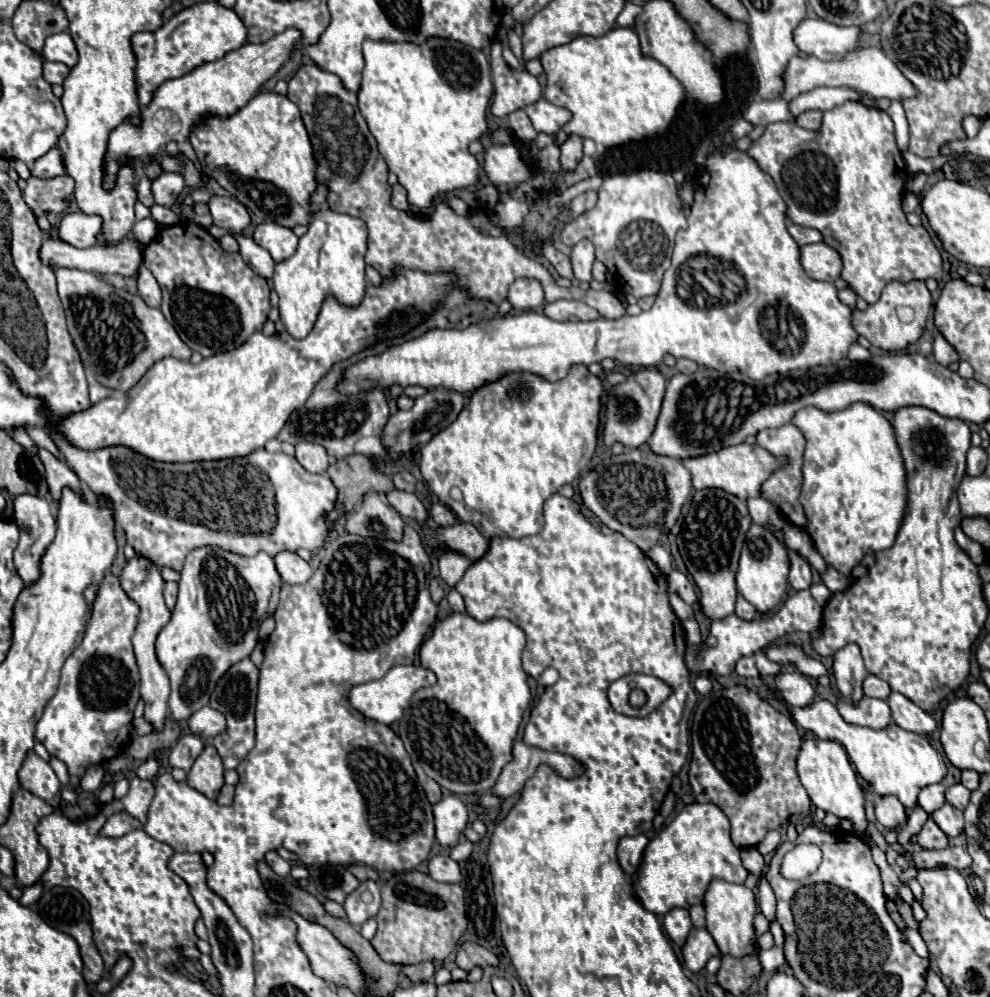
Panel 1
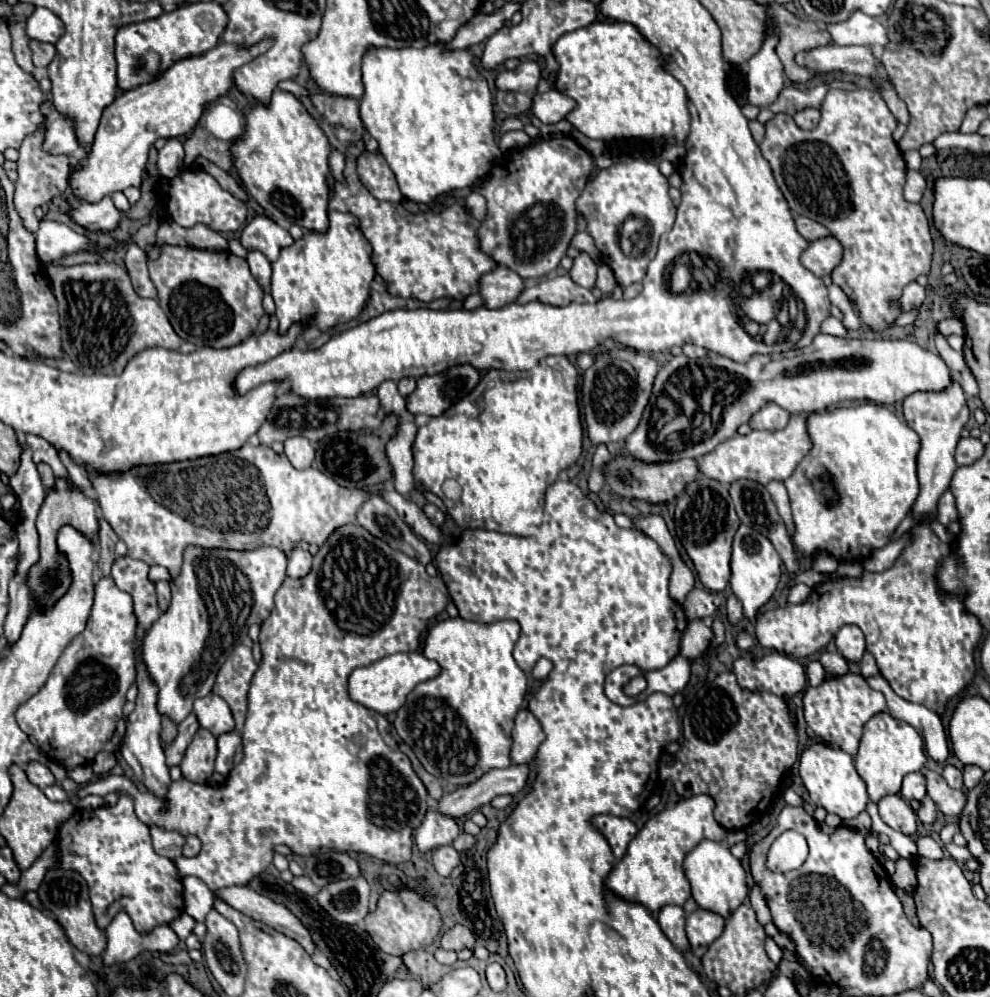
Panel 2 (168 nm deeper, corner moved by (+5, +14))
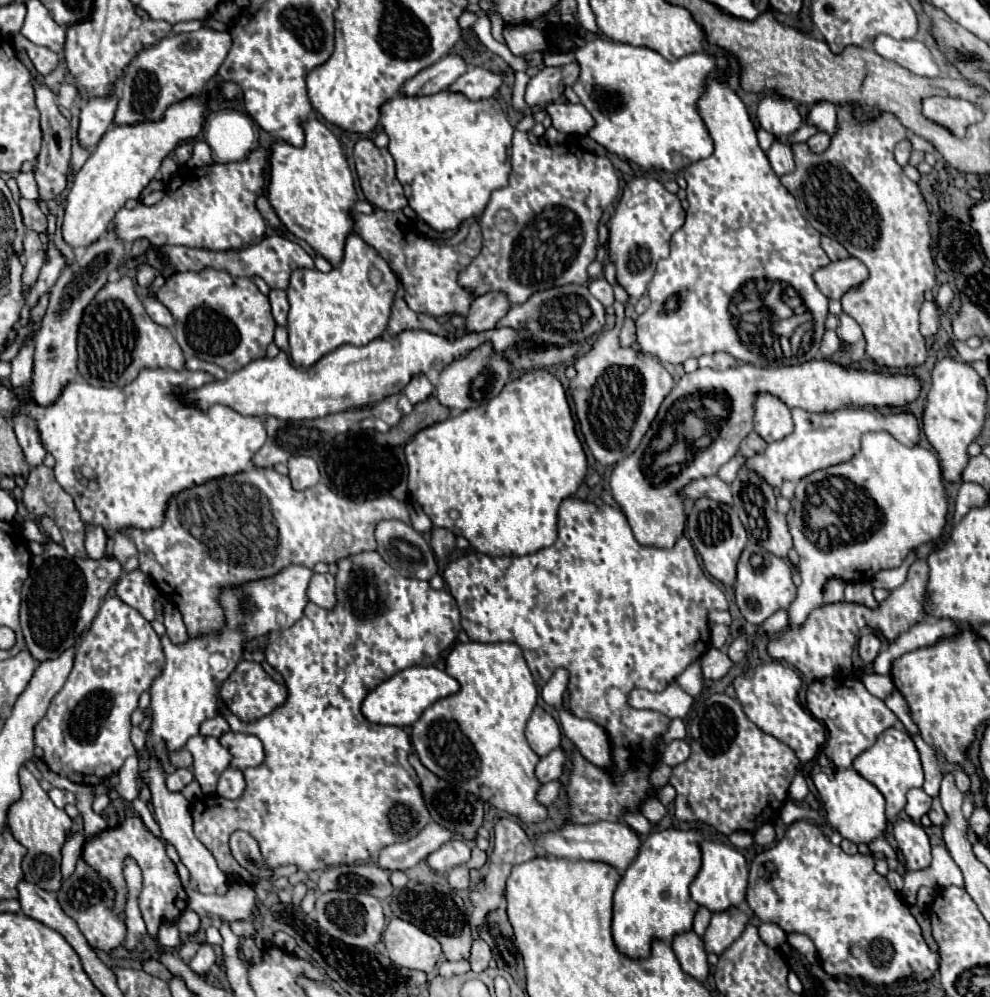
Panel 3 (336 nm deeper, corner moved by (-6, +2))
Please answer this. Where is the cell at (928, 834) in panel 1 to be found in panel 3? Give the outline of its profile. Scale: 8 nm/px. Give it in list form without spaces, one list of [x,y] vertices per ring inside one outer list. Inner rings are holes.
[[[934,797],[932,799],[932,807],[928,811],[928,817],[930,817],[932,825],[942,825],[946,821],[946,813],[944,813],[944,809],[940,805],[940,797]]]

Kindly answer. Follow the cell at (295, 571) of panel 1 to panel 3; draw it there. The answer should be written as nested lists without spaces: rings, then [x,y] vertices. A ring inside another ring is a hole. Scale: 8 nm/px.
[[[314,573],[308,589],[308,597],[312,603],[316,603],[322,609],[334,609],[336,605],[336,583],[330,573],[318,575]]]

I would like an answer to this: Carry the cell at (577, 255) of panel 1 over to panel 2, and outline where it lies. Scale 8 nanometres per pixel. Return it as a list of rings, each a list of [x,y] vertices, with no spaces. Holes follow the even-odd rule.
[[[579,253],[575,259],[573,259],[573,267],[569,271],[571,279],[581,285],[581,287],[587,287],[591,289],[595,285],[595,277],[597,277],[597,265],[595,261],[587,255],[587,253]]]

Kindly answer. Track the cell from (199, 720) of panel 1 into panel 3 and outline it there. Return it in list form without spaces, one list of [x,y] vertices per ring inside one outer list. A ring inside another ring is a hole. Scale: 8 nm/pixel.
[[[228,731],[220,737],[220,743],[232,753],[230,767],[244,771],[248,767],[258,767],[264,763],[264,749],[262,743],[254,735],[242,735]]]

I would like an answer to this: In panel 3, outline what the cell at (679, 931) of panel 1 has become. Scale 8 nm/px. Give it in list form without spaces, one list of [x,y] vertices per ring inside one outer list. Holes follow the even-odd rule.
[[[682,933],[672,941],[672,949],[682,965],[682,969],[692,975],[696,981],[706,981],[708,977],[708,961],[702,939],[696,933]]]

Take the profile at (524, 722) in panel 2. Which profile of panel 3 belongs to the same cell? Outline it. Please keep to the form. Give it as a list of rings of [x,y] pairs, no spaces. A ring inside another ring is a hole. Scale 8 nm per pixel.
[[[536,707],[526,725],[526,739],[528,739],[530,747],[540,757],[544,757],[546,753],[550,753],[552,749],[556,749],[560,745],[562,733],[560,733],[560,727],[554,721],[554,717],[550,713],[546,713],[542,707]]]

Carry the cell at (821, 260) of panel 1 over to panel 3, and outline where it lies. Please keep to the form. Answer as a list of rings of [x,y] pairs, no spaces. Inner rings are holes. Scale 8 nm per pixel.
[[[850,257],[846,261],[830,263],[828,267],[822,267],[814,273],[814,281],[816,281],[818,289],[828,299],[836,299],[836,301],[840,301],[848,289],[860,285],[866,279],[868,279],[866,265],[862,265],[862,261],[858,261],[854,257]]]

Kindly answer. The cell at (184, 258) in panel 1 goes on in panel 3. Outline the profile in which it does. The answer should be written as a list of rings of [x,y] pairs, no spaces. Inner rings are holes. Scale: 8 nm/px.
[[[204,269],[200,273],[176,273],[166,279],[164,287],[158,291],[158,301],[168,307],[168,311],[174,317],[174,331],[176,341],[184,353],[184,357],[198,357],[202,361],[210,361],[220,365],[226,373],[234,373],[242,369],[242,365],[248,365],[254,359],[266,357],[266,347],[274,339],[276,321],[270,313],[268,297],[258,291],[258,287],[244,277],[232,279],[224,271],[216,269]]]

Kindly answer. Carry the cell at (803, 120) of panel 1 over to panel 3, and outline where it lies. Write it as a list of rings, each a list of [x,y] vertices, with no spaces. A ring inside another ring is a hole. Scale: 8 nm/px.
[[[818,131],[818,133],[816,133],[814,137],[810,137],[806,143],[808,143],[808,147],[810,147],[812,153],[824,153],[824,151],[828,149],[828,145],[830,145],[830,135]]]

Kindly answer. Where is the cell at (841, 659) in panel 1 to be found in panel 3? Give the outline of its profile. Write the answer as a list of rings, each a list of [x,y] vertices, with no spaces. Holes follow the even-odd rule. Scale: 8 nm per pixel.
[[[866,631],[866,633],[860,637],[860,641],[858,641],[858,653],[860,653],[860,659],[862,659],[864,663],[870,665],[870,663],[876,659],[880,647],[882,647],[880,637],[878,637],[876,633]]]

